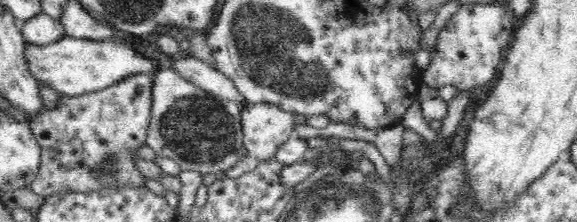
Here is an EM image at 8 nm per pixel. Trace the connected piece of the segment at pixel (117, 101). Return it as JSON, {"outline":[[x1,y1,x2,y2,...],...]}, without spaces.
{"outline":[[135,74,93,93,65,95,55,107,45,110,29,121,42,156,35,181,29,186,33,193,44,198,67,191,101,191,103,187,143,187,146,177,137,168,137,150,146,145,151,121,153,77,151,74]]}

